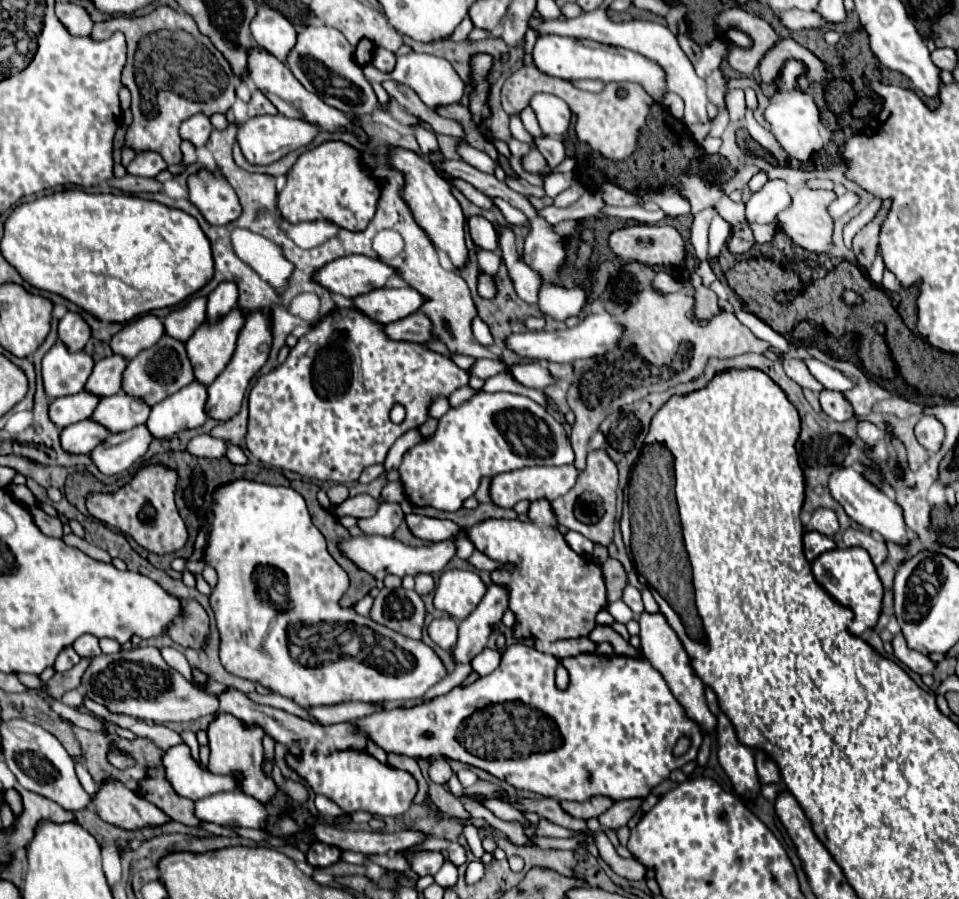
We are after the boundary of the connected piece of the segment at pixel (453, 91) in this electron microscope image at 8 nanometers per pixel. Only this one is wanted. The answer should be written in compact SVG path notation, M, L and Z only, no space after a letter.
M410 52L406 56L400 56L392 74L384 74L371 64L364 66L363 72L369 81L382 83L385 80L391 79L410 86L430 110L436 110L436 108L448 106L448 104L458 104L462 100L462 96L464 96L464 82L456 74L452 64L446 58L438 58L438 56L432 56L432 54Z

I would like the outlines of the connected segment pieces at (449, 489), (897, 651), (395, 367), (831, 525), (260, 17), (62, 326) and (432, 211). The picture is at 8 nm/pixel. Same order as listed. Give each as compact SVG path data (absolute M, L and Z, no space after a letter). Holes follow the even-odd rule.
M476 392L468 402L458 408L450 408L436 426L436 432L416 446L412 446L398 466L404 496L410 504L432 506L442 512L458 512L464 500L474 496L482 478L490 478L502 472L518 470L524 466L564 466L574 464L574 450L562 428L562 424L538 402L510 392Z
M900 632L894 634L894 638L892 638L892 648L894 648L894 656L896 656L904 666L908 666L912 672L916 672L916 674L930 674L930 672L934 670L934 662L932 662L928 656L916 652L916 650L910 650L910 648L906 646L906 640L904 640L904 636L902 636Z
M334 310L298 340L284 364L256 380L248 396L250 420L246 448L262 464L274 468L292 470L314 480L332 480L338 484L354 482L364 468L384 462L386 452L398 436L428 420L432 398L450 396L466 384L468 372L458 368L450 358L430 352L422 344L390 340L378 322L358 310ZM394 404L402 404L406 408L402 426L390 420Z
M820 508L820 510L816 510L814 514L812 514L812 520L810 520L810 524L806 526L806 530L810 530L810 532L820 532L820 534L824 534L824 536L828 536L828 538L832 538L836 532L838 532L838 518L836 518L836 514L832 512L832 510L824 510L824 508Z
M260 8L250 30L262 50L286 62L288 52L296 44L296 28L284 14L274 8Z
M66 312L58 324L58 338L70 352L80 352L90 338L90 328L76 312Z
M396 146L388 148L388 162L404 176L404 188L402 198L406 200L416 224L426 232L426 236L432 240L432 244L446 252L454 268L464 268L468 264L468 248L464 242L464 212L458 204L458 200L450 192L450 184L444 182L444 178L434 170L434 166L422 158L416 152L390 152Z

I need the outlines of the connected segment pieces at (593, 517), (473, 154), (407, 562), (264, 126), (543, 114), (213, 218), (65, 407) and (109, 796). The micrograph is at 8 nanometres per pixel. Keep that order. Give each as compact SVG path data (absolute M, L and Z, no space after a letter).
M603 449L588 453L586 470L580 472L576 486L552 502L558 522L568 530L584 534L594 544L608 546L614 538L616 486L618 486L618 470L616 470L616 464L608 458L608 454L604 454Z
M458 142L458 144L456 144L456 152L460 154L460 158L462 158L466 164L474 166L476 170L486 172L486 174L494 174L496 164L494 164L494 160L492 160L486 152L476 150L476 148L472 148L470 144L466 146L466 142Z
M360 534L354 538L346 538L338 542L338 550L354 562L356 568L372 574L376 580L382 580L386 574L394 576L418 576L418 574L434 574L444 570L444 566L454 558L454 538L432 544L432 546L422 546L422 548L412 548L402 544L396 538L384 538L384 536L370 536L370 534Z
M276 114L276 116L254 116L244 126L238 128L236 140L238 140L240 148L242 148L244 158L250 164L266 166L266 164L272 164L272 162L280 160L288 152L292 152L292 150L296 150L300 146L310 144L312 138L318 132L320 130L316 130L316 126L308 126L308 122L300 122L300 120L294 120L294 118L286 118L282 114Z
M540 92L540 94L534 94L534 98L530 100L530 106L536 112L544 134L556 134L556 136L566 134L572 112L564 100L560 100L554 94Z
M200 170L188 178L190 202L198 206L210 224L224 226L242 214L236 192L228 186L224 176L216 176L212 170Z
M88 392L54 398L48 408L48 416L58 428L66 428L70 424L90 418L92 410L98 406L98 400L100 398L92 398L92 394L88 394Z
M122 782L104 784L94 796L94 806L104 822L118 826L122 830L156 828L172 822L158 806L144 798L136 798L132 790L124 790Z

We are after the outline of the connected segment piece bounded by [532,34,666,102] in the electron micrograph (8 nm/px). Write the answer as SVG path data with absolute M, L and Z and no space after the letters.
M546 34L536 40L532 56L540 72L548 76L558 76L564 80L590 78L590 80L602 80L602 82L636 82L648 92L648 96L654 102L662 102L662 98L666 96L664 70L654 60L644 58L642 54L636 54L620 46L600 44L594 40L584 40L584 38L566 38L566 36Z

